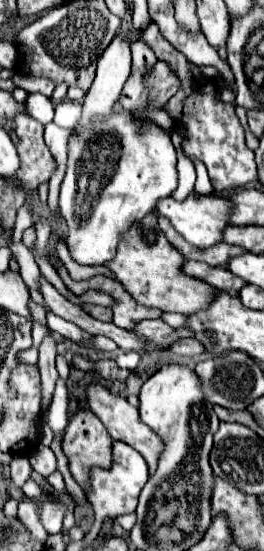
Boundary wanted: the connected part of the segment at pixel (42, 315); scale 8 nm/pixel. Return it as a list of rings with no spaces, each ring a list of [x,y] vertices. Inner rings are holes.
[[[30,298],[30,316],[34,322],[40,322],[42,326],[46,326],[46,308],[42,304],[36,304],[32,298]]]

